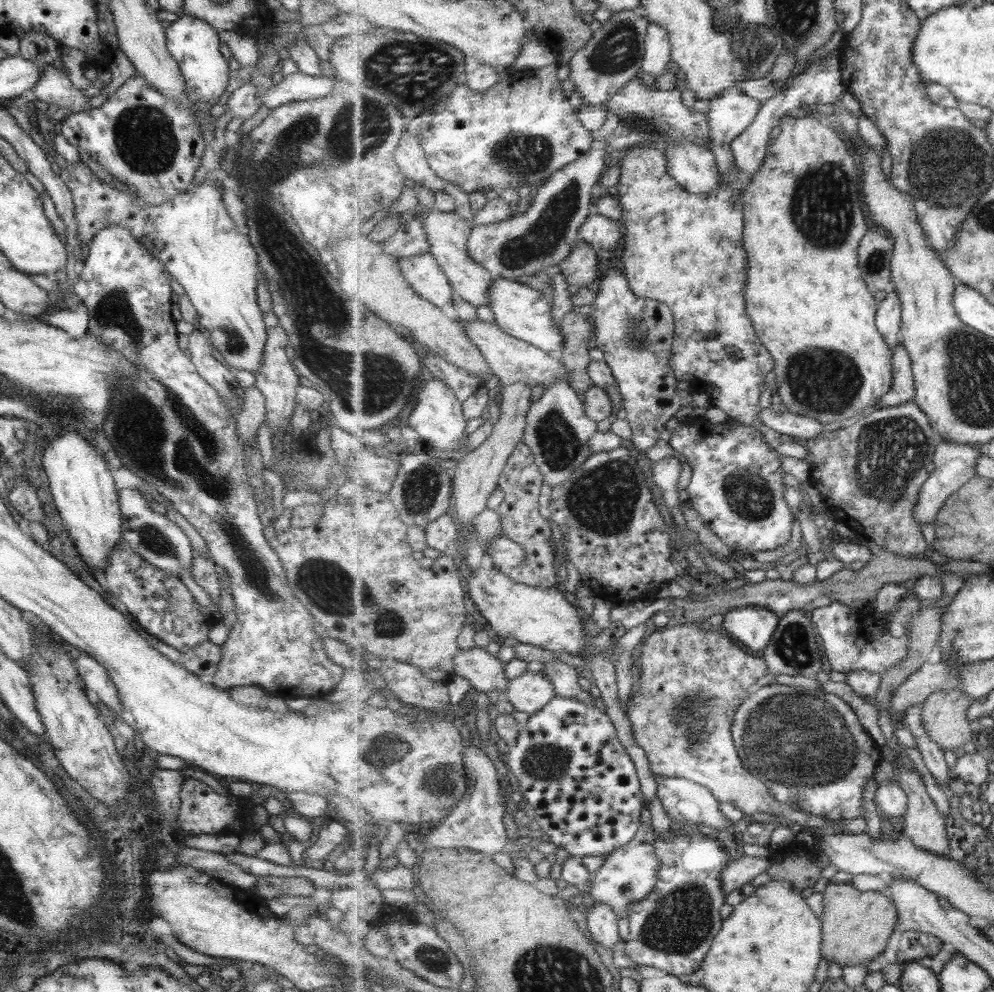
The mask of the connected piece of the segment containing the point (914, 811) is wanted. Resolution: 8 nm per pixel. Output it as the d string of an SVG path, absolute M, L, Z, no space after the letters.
M897 765L895 768L895 780L901 785L905 794L909 797L908 809L903 818L903 834L914 841L921 848L934 852L939 856L949 856L949 838L947 838L947 824L945 816L937 810L933 798L928 797L925 784L917 771Z

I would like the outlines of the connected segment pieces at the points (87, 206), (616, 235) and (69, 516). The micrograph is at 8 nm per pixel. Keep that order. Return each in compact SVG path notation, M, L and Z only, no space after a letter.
M74 162L69 164L66 163L66 167L60 169L59 173L60 179L64 182L64 185L69 189L70 197L73 205L73 218L75 222L75 236L76 241L83 244L85 249L88 248L88 244L93 236L97 235L101 229L109 227L109 225L117 225L125 229L139 244L142 244L142 247L153 257L155 257L162 265L163 268L167 271L167 274L170 278L173 278L181 288L184 290L184 295L189 299L189 302L193 305L193 308L196 310L197 323L196 326L201 329L209 339L209 343L212 348L219 351L219 354L224 358L226 364L229 364L229 368L232 372L236 370L248 370L255 374L260 367L261 357L262 357L262 348L264 347L264 342L266 339L266 328L263 325L262 312L259 310L257 301L256 301L256 286L258 283L258 277L260 271L256 263L256 252L248 241L248 235L245 232L237 230L235 224L231 222L231 218L225 210L223 201L220 197L220 188L221 184L229 183L226 178L223 176L220 169L212 170L207 173L204 181L198 186L190 186L185 191L174 194L169 200L165 200L158 205L147 205L143 199L140 199L139 195L129 197L129 194L126 191L120 190L115 186L108 184L107 182L99 179L96 174L91 173L89 167L86 166L86 163L83 162Z
M593 213L581 225L580 235L583 241L605 250L619 250L624 244L624 227L621 222Z
M72 428L47 444L40 461L49 481L55 508L68 532L73 549L77 557L88 566L91 574L91 566L105 569L107 554L115 545L119 546L118 540L121 539L118 493L103 460L94 447L81 438L78 428Z

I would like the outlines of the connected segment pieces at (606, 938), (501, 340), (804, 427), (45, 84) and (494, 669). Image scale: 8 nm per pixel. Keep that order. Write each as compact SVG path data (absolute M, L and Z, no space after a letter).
M603 903L594 904L587 912L587 928L592 938L613 949L619 944L620 930L617 913Z
M476 319L471 323L465 323L464 328L479 350L482 350L483 356L488 360L490 367L494 369L494 374L499 378L502 386L523 382L531 386L540 384L547 387L555 379L567 377L566 370L568 368L564 366L558 354L541 350L534 344L507 334L496 322L490 323Z
M775 406L771 409L761 408L760 417L763 424L769 426L769 428L803 442L817 438L819 435L823 435L825 430L828 430L819 420L813 420L809 416L803 416L788 410L779 412Z
M45 64L40 69L43 74L29 91L29 100L43 100L48 105L56 104L67 113L86 110L84 106L89 96L88 92L77 90L71 86L59 65Z
M475 647L473 650L458 650L454 660L454 674L462 676L476 690L486 692L496 688L505 695L511 679L505 676L505 664L497 655L495 647Z

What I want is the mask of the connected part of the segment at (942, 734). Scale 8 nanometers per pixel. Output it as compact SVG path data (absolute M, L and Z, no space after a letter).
M953 688L935 692L922 705L927 732L944 751L963 748L974 737L974 722L967 720L967 710L975 701L961 688Z

